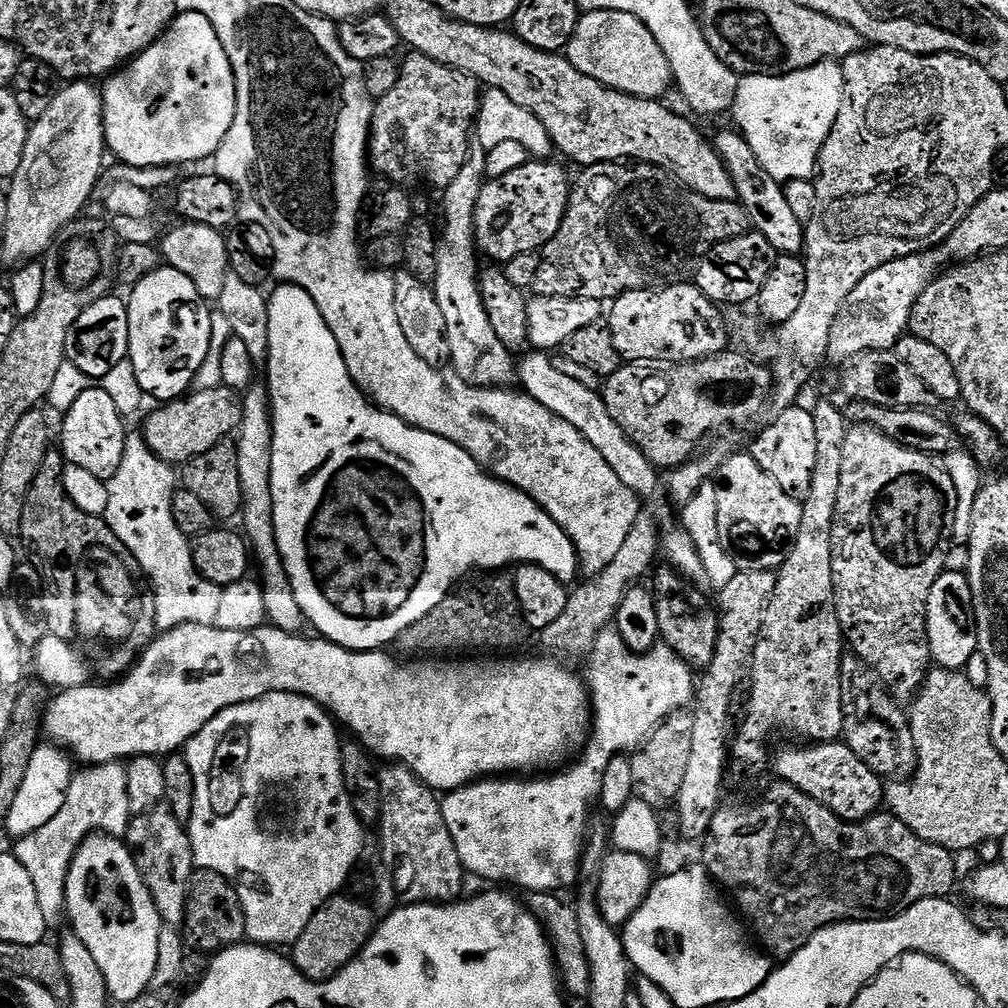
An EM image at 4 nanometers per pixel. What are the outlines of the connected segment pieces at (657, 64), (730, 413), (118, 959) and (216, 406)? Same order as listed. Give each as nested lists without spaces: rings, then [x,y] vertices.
[[[598,10],[597,12],[583,13],[574,30],[574,38],[570,38],[566,55],[582,74],[602,82],[605,88],[613,88],[643,100],[654,100],[663,97],[663,92],[673,87],[674,81],[670,62],[666,62],[666,54],[662,54],[662,46],[654,42],[654,34],[646,30],[646,26],[634,14],[622,14],[614,10]]]
[[[725,350],[718,356],[708,356],[705,360],[694,360],[682,364],[665,364],[663,362],[624,362],[621,363],[620,369],[613,376],[607,377],[602,384],[602,395],[606,402],[606,410],[610,410],[610,414],[618,426],[622,426],[623,430],[638,448],[642,450],[642,454],[646,454],[646,458],[658,470],[671,470],[680,467],[681,464],[688,463],[701,451],[700,443],[707,438],[711,432],[716,432],[719,428],[724,428],[729,424],[732,428],[744,428],[751,420],[756,420],[764,412],[764,407],[769,407],[772,394],[774,391],[774,377],[771,367],[755,364],[752,360],[747,360],[744,356],[732,352],[736,350]]]
[[[103,834],[87,836],[84,839],[84,844],[76,851],[74,862],[68,867],[66,916],[70,921],[71,931],[85,944],[86,950],[94,954],[94,962],[98,962],[98,967],[109,982],[140,980],[143,976],[145,979],[146,968],[140,965],[138,957],[128,956],[128,948],[134,947],[136,940],[143,938],[144,932],[148,938],[155,937],[158,931],[158,917],[150,890],[134,862],[131,848],[123,839]]]
[[[200,388],[189,391],[179,400],[156,406],[144,420],[142,435],[158,459],[173,466],[186,466],[198,454],[206,454],[206,450],[231,437],[239,429],[242,417],[244,406],[237,389]]]

